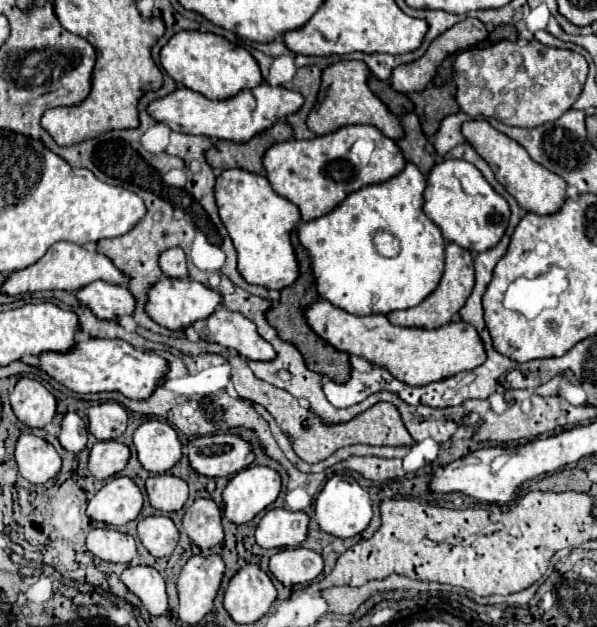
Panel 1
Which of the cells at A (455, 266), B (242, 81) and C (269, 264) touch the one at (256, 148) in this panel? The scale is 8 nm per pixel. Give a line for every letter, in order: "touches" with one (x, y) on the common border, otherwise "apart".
A: apart
B: apart
C: touches (241, 168)

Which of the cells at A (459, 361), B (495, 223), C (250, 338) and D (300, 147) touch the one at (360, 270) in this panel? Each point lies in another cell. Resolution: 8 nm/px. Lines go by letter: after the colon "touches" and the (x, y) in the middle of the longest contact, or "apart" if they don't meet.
A: touches (351, 312)
B: touches (428, 216)
C: apart
D: touches (351, 192)

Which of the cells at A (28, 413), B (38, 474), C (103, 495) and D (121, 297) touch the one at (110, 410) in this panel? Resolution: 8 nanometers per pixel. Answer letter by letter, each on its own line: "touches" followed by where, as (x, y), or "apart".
A: apart
B: apart
C: apart
D: apart

